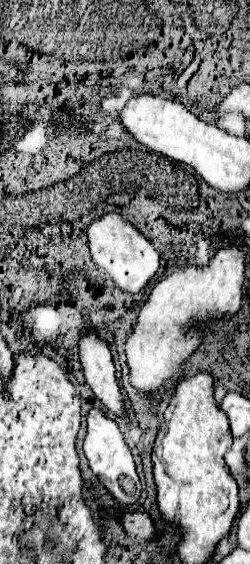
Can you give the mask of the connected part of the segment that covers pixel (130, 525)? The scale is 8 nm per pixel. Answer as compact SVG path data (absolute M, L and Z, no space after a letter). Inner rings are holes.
M141 510L123 512L117 516L117 520L131 538L137 538L137 540L153 540L155 538L153 520L149 518L147 512L141 512Z

